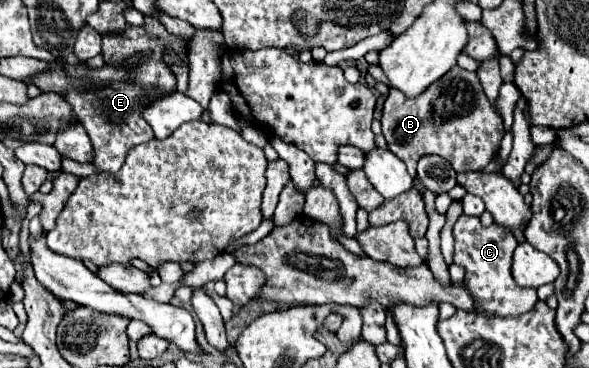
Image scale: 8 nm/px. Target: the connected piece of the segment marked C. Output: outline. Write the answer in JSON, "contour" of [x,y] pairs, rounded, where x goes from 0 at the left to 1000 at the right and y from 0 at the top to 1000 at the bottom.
{"contour":[[[784,582],[778,603],[771,609],[771,717],[784,723],[791,734],[788,783],[798,793],[805,815],[805,837],[815,853],[829,859],[886,859],[907,837],[913,821],[907,783],[886,783],[869,761],[869,690],[879,668],[879,652],[862,620],[852,620],[849,609],[818,614],[815,592]]]}

